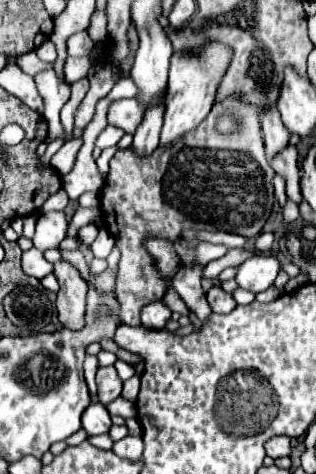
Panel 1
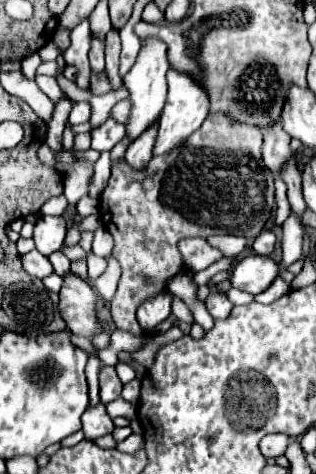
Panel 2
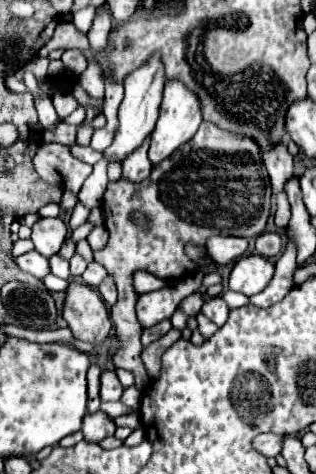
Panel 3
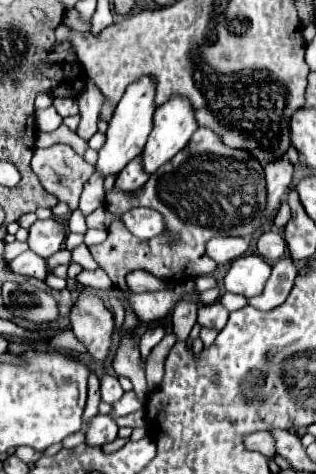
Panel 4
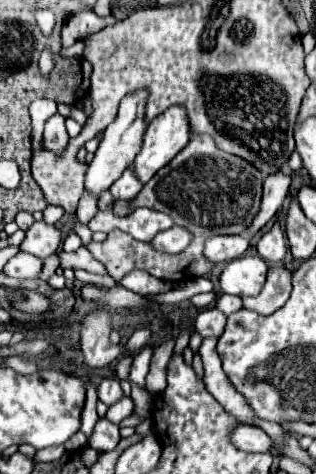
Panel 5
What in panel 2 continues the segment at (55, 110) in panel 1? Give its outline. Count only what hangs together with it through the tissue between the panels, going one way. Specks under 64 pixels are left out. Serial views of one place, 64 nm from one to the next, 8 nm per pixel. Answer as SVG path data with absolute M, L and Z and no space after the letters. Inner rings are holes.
M36 76L36 84L40 86L40 90L42 90L48 98L52 98L52 102L58 102L60 98L66 96L66 94L60 90L56 78L52 78L52 76Z

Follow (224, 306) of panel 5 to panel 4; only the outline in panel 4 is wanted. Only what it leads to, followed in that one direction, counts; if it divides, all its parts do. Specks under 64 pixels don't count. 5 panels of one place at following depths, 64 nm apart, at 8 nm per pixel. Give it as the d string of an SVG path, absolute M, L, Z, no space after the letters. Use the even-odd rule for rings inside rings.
M226 292L226 294L220 298L220 304L222 304L228 312L234 312L234 310L244 308L248 302L246 302L244 296L238 296L238 294L230 294L230 292Z

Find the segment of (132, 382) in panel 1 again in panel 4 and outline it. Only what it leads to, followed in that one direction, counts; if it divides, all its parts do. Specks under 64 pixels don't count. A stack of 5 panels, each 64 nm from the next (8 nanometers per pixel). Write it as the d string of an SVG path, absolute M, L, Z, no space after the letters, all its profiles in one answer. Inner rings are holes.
M126 392L114 406L112 406L112 412L110 412L110 418L116 420L120 416L126 416L130 412L136 412L140 410L140 402L136 400L136 396L132 396L132 392Z

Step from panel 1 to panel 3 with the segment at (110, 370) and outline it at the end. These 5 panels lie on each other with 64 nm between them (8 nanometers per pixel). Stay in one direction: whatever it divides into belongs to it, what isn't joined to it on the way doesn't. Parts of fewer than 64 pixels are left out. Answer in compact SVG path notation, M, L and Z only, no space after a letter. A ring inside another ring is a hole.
M104 370L102 378L100 378L100 398L102 398L102 402L120 400L122 392L124 392L124 388L122 388L118 376L114 372L110 372L110 370Z

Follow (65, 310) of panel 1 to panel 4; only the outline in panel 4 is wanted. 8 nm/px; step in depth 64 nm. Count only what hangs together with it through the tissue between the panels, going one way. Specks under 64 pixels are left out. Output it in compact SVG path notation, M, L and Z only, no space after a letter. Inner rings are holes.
M84 290L72 306L72 332L86 346L94 362L104 362L112 352L114 316L94 290Z

